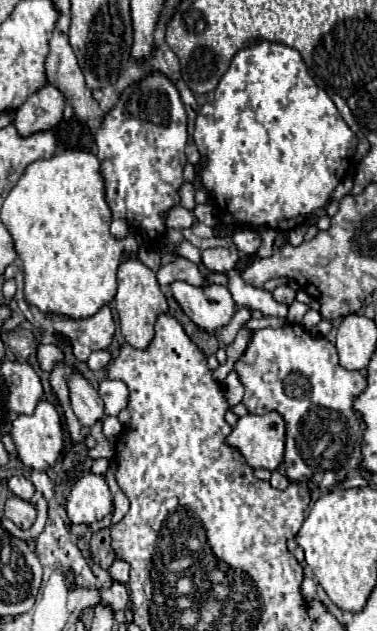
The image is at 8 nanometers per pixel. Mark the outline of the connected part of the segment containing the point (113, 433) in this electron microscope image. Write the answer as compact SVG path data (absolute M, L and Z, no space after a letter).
M104 416L104 420L102 420L102 432L104 432L104 436L112 442L112 444L116 444L118 442L118 438L120 438L120 434L122 434L122 424L120 424L120 420L118 418L110 418L110 416Z

